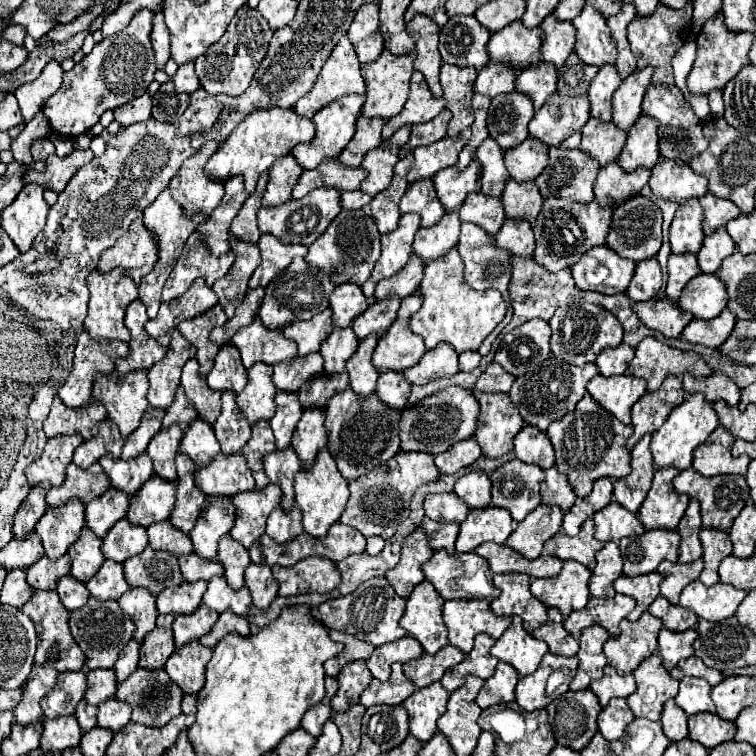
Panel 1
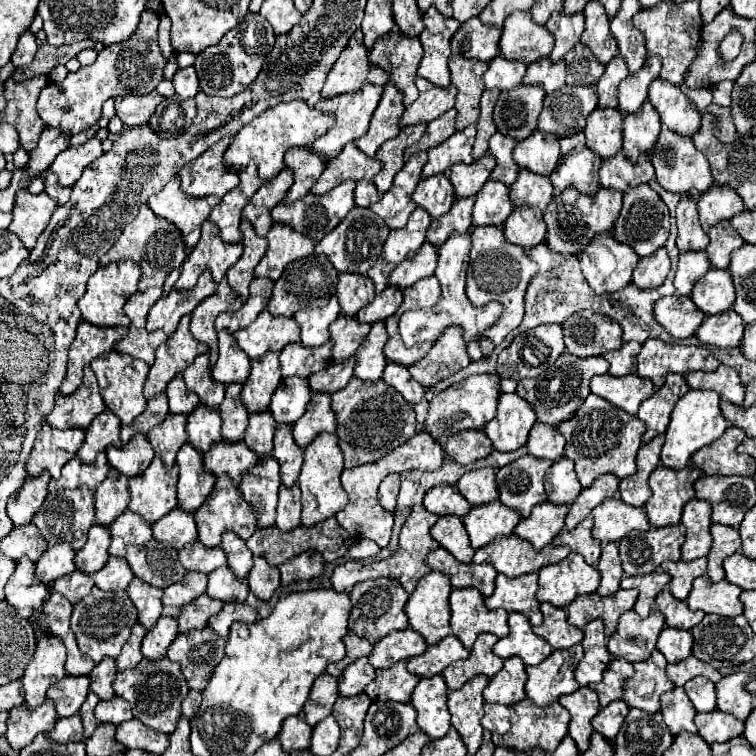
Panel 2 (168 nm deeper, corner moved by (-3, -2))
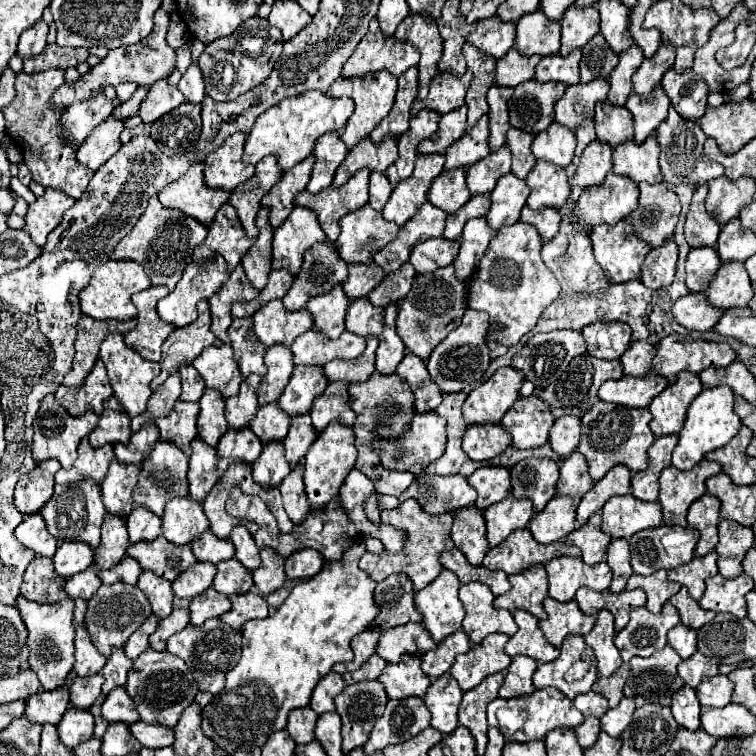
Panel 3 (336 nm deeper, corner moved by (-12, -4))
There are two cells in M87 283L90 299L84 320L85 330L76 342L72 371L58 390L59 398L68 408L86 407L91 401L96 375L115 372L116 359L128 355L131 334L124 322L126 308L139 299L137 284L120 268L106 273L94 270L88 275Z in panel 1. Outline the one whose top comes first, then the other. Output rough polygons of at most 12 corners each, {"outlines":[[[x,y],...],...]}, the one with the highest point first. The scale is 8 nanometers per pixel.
{"outlines":[[[123,269],[94,270],[84,326],[129,343],[126,308],[139,299]],[[86,329],[58,396],[68,408],[91,401],[96,375],[115,372],[128,343],[93,339]]]}

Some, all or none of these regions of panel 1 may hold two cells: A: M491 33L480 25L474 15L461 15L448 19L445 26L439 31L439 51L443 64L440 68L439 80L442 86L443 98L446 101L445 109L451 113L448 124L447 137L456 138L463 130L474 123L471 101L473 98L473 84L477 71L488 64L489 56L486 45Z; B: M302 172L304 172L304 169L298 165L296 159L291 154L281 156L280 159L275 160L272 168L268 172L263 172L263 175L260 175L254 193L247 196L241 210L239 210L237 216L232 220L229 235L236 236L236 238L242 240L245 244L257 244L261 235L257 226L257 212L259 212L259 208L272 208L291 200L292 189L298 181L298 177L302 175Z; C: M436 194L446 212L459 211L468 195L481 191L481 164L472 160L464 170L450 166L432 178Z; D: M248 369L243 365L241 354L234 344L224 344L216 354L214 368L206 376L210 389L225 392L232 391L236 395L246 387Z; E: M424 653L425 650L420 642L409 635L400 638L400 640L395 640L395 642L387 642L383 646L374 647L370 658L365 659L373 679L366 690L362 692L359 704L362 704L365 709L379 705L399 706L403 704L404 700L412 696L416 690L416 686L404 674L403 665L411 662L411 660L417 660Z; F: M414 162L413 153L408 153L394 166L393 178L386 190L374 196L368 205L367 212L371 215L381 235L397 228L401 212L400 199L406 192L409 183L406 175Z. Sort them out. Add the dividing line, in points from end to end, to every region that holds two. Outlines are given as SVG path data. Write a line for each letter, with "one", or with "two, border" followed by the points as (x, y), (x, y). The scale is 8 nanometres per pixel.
A: two, border (443, 63), (451, 63), (462, 67), (470, 65), (477, 70)
B: two, border (268, 172), (265, 190), (261, 199), (263, 206)
C: one
D: one
E: two, border (403, 664), (395, 662), (390, 667), (390, 673), (385, 680), (373, 679)
F: one

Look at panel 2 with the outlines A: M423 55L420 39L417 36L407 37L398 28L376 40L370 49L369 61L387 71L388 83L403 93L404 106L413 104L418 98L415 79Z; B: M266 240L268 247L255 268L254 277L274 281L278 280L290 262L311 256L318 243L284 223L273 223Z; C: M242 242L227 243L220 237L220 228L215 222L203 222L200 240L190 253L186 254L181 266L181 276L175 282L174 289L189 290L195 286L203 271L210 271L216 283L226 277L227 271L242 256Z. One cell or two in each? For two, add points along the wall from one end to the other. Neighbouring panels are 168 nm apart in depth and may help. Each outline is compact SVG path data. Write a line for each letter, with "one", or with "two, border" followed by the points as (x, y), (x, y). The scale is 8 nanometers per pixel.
A: one
B: one
C: one

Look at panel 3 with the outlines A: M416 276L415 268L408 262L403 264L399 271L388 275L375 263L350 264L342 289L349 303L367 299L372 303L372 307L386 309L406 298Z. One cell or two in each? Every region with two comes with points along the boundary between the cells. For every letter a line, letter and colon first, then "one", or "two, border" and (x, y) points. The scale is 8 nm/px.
A: two, border (386, 274), (378, 286), (367, 298)

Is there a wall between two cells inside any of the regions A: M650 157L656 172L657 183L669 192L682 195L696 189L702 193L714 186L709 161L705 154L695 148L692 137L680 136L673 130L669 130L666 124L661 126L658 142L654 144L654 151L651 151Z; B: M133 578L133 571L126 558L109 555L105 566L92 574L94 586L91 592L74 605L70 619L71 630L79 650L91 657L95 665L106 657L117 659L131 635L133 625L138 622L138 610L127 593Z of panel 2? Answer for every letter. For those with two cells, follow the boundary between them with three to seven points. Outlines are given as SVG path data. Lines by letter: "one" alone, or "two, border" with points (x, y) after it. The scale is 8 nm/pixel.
A: one
B: two, border (94, 586), (96, 585), (104, 590), (126, 591)

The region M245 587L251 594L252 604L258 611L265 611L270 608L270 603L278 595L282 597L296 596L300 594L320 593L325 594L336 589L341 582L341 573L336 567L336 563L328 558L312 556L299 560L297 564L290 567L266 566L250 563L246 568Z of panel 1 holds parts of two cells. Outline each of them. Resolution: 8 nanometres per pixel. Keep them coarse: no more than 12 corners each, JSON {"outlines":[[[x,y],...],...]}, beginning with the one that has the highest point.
{"outlines":[[[320,556],[271,569],[282,597],[329,593],[341,582]],[[250,563],[244,578],[253,606],[268,610],[279,582],[271,567]]]}

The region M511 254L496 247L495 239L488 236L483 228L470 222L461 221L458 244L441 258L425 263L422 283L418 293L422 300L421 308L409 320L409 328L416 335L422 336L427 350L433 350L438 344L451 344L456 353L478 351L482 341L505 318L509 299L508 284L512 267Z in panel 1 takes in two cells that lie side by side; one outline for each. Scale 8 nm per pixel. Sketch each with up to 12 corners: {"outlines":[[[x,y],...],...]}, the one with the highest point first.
{"outlines":[[[461,221],[455,248],[463,278],[509,299],[510,253],[483,228]],[[456,248],[425,263],[409,328],[427,350],[478,351],[505,318],[493,288],[464,282]]]}

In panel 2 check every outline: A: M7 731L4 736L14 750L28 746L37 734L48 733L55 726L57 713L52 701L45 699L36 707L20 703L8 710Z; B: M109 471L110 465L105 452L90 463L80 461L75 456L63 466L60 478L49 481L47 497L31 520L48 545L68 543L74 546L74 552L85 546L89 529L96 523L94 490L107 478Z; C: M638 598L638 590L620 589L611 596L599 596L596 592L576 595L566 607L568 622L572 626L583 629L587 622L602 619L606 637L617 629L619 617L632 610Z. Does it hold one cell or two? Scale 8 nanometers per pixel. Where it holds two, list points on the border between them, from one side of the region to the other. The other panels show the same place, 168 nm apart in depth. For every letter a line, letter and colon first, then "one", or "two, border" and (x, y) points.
A: one
B: two, border (48, 491), (72, 488), (79, 485), (86, 485), (93, 491)
C: one

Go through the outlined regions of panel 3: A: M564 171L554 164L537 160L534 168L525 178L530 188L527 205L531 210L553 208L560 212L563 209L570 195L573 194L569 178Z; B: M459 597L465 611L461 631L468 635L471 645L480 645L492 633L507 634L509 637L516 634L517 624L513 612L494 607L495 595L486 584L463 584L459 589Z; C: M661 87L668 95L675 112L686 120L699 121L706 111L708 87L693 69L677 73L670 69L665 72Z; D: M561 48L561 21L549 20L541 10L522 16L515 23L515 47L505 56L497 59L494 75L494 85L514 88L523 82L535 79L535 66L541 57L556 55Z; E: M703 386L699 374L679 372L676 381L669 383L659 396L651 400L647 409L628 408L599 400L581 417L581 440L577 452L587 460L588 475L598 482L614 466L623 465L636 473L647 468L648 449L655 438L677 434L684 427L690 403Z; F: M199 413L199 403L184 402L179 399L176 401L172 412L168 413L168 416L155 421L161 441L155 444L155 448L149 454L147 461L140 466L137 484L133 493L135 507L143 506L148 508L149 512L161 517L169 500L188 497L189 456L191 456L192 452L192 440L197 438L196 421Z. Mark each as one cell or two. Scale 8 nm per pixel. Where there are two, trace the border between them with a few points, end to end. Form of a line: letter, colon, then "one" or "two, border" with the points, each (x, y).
A: one
B: one
C: one
D: two, border (515, 46), (524, 55), (538, 54), (541, 56)
E: two, border (646, 409), (652, 417), (648, 427), (654, 439)
F: two, border (161, 441), (176, 445), (188, 457)

